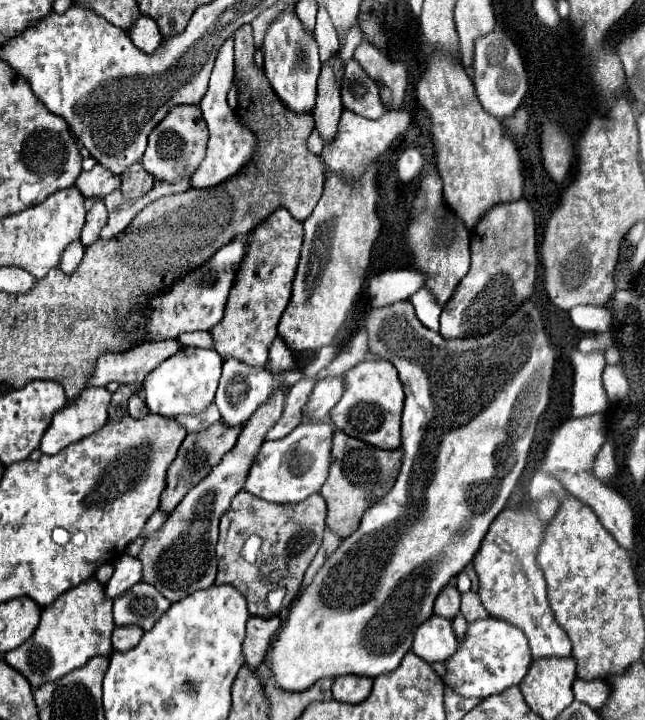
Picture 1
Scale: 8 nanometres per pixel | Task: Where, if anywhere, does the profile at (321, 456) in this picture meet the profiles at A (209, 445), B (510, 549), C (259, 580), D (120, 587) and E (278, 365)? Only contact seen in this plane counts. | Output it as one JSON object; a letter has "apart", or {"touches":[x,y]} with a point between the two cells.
{"A":"apart","B":"apart","C":{"touches":[278,502]},"D":"apart","E":"apart"}

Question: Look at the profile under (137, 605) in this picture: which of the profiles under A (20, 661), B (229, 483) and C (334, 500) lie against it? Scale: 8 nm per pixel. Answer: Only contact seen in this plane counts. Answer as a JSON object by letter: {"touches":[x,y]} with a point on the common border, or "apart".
{"A":{"touches":[112,613]},"B":{"touches":[157,590]},"C":"apart"}

